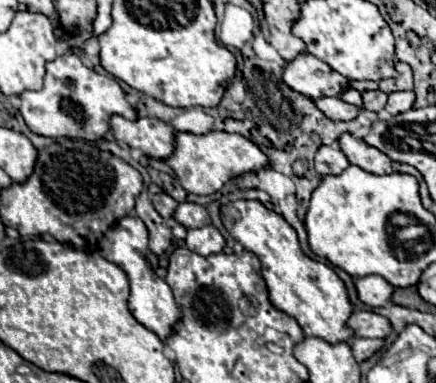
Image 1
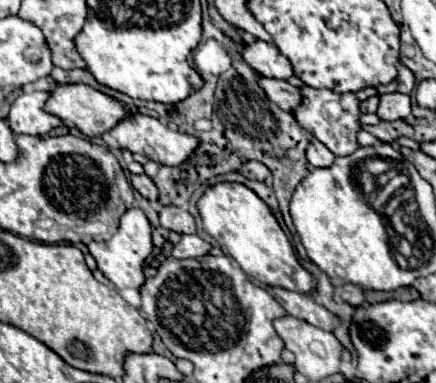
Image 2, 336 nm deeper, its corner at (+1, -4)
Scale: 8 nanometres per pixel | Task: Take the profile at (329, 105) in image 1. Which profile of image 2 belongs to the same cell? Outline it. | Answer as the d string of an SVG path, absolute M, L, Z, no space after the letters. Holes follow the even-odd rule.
M259 77L259 87L267 93L267 97L279 105L283 111L295 111L295 107L299 105L299 89L289 85L287 81L281 79L267 79L267 77Z

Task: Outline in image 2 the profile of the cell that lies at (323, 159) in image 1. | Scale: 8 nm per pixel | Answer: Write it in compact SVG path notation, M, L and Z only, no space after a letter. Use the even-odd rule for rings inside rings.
M311 139L309 147L307 147L307 161L313 167L331 167L331 163L335 161L335 155L317 139Z

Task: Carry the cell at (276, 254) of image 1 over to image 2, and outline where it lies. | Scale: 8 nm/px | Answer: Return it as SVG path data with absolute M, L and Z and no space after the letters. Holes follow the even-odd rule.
M217 183L205 189L199 197L199 215L205 233L209 233L229 255L239 263L239 267L263 285L283 287L289 291L311 293L315 279L299 265L295 251L273 217L271 209L243 183Z

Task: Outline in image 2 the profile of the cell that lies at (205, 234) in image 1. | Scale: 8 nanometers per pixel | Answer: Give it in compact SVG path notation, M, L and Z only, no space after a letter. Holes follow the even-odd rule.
M183 235L183 239L173 247L175 259L189 259L189 257L203 257L207 255L211 245L203 241L199 235Z

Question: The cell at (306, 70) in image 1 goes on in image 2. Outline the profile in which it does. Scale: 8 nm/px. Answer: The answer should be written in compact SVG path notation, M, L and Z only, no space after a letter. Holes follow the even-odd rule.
M261 39L247 43L241 51L243 59L263 77L275 77L275 79L289 79L293 75L291 63L285 55L279 53L279 49L271 43L265 43Z

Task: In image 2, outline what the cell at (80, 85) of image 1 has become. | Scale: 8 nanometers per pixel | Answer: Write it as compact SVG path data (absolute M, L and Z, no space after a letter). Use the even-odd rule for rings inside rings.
M47 91L21 93L9 111L7 123L15 135L47 135L51 129L61 125L61 119L43 111L43 103L47 101Z

